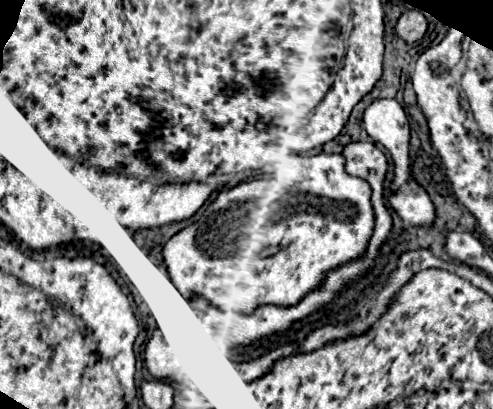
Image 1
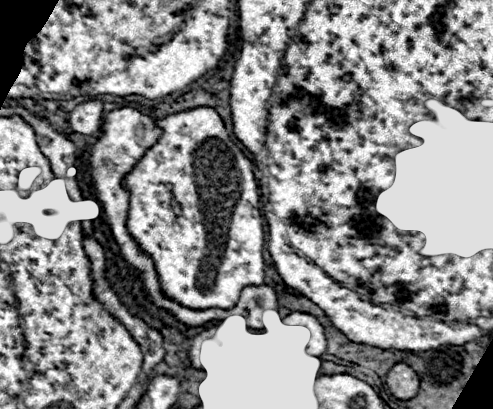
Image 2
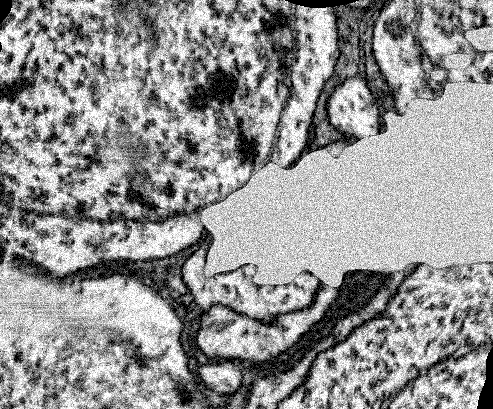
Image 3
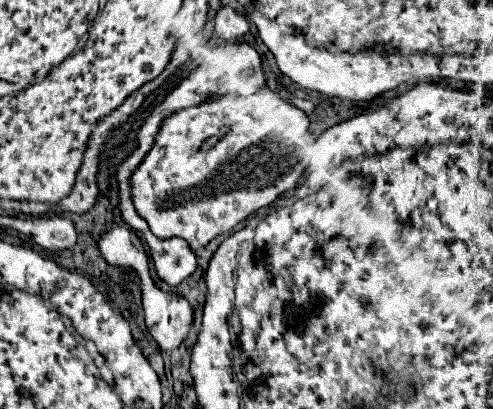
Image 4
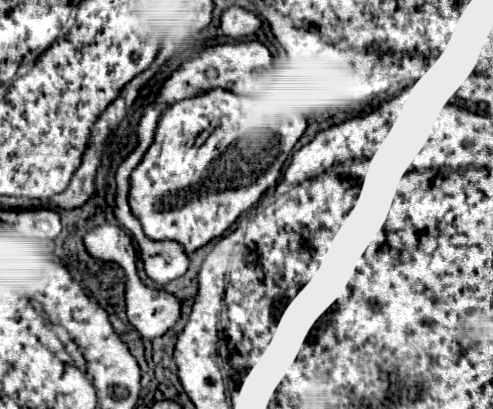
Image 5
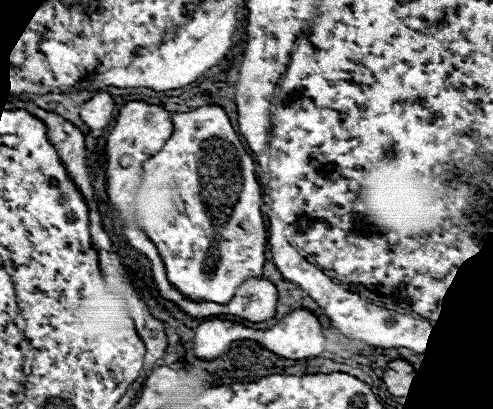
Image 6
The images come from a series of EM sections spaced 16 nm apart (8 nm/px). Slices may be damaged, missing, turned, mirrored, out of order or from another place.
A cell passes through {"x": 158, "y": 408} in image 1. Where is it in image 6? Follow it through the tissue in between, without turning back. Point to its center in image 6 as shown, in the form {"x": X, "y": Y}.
{"x": 99, "y": 112}

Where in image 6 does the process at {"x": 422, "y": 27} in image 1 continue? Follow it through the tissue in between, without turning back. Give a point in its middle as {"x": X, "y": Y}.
{"x": 400, "y": 375}

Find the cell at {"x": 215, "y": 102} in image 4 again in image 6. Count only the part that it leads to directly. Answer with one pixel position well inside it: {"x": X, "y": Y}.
{"x": 218, "y": 238}

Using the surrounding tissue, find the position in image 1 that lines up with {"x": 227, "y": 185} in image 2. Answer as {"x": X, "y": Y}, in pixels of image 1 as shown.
{"x": 247, "y": 214}

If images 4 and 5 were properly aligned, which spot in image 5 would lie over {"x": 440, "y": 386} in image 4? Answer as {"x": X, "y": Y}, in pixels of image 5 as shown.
{"x": 445, "y": 386}

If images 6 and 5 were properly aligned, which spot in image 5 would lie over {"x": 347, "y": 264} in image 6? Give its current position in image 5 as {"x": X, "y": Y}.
{"x": 239, "y": 315}

